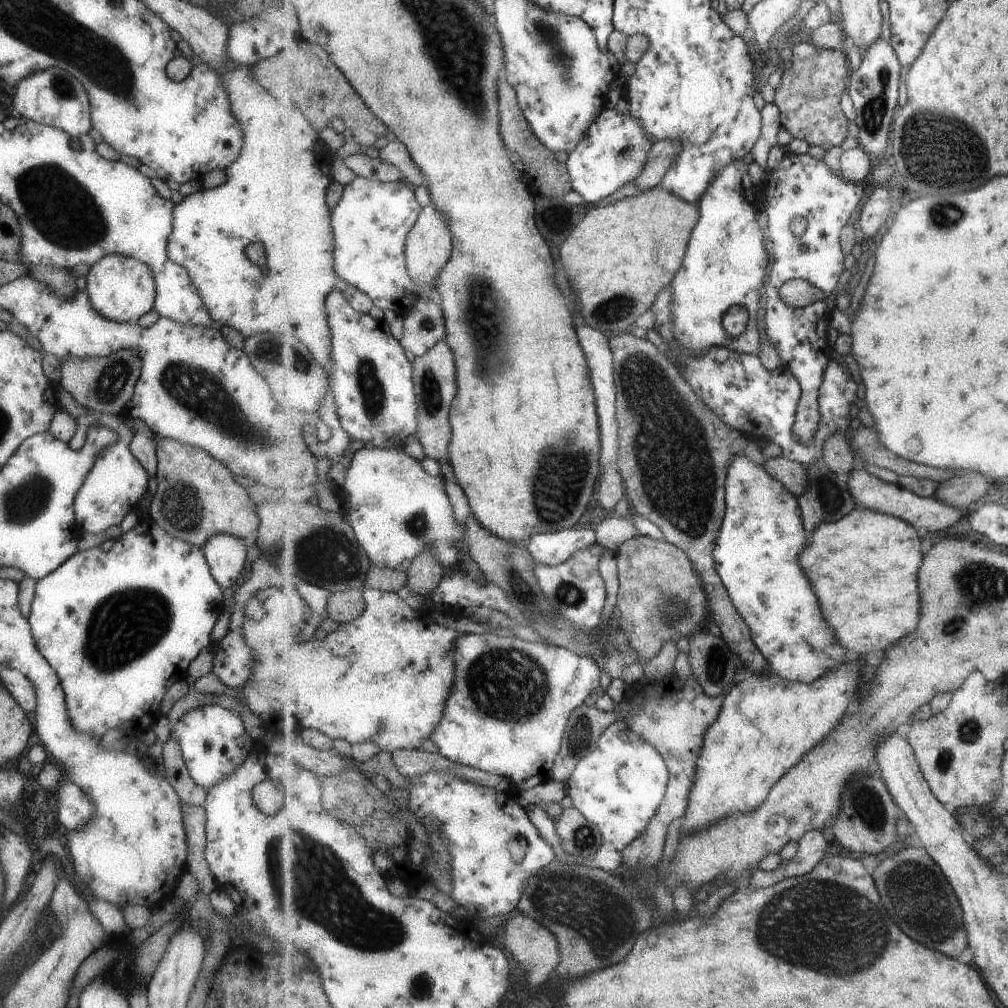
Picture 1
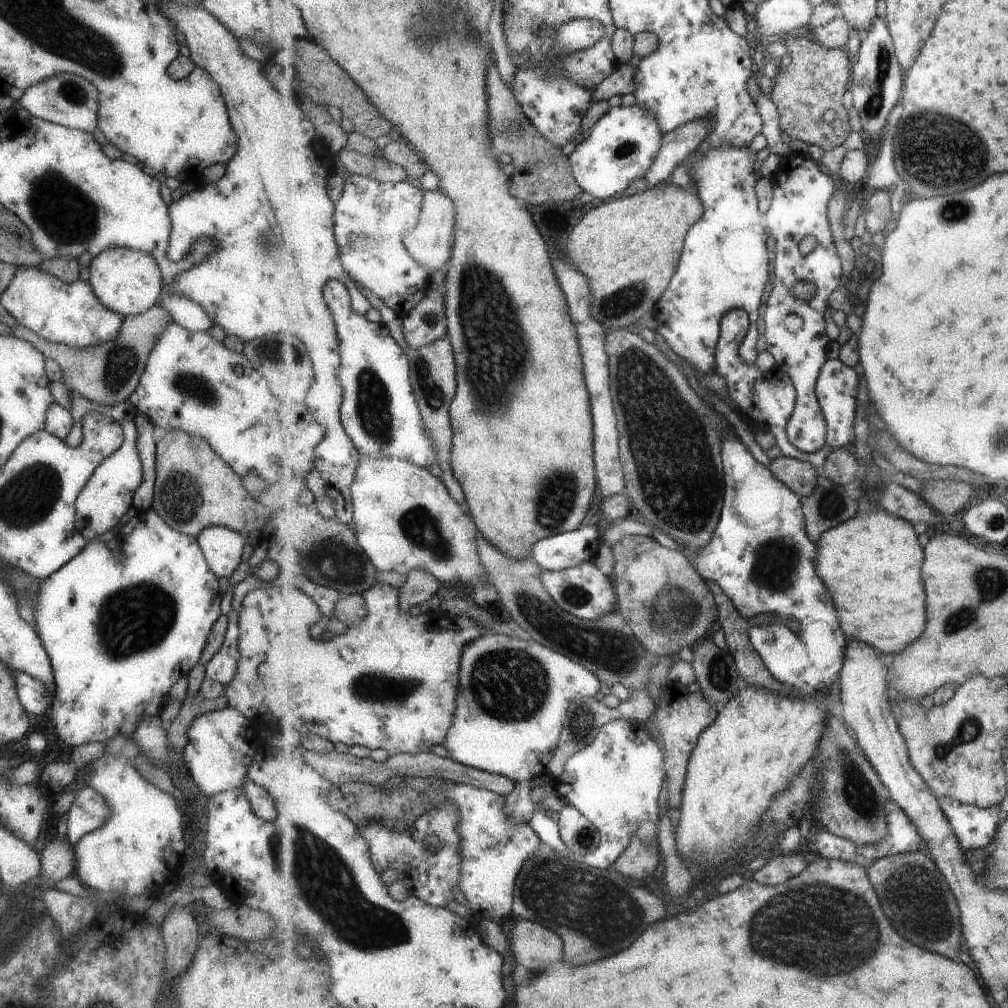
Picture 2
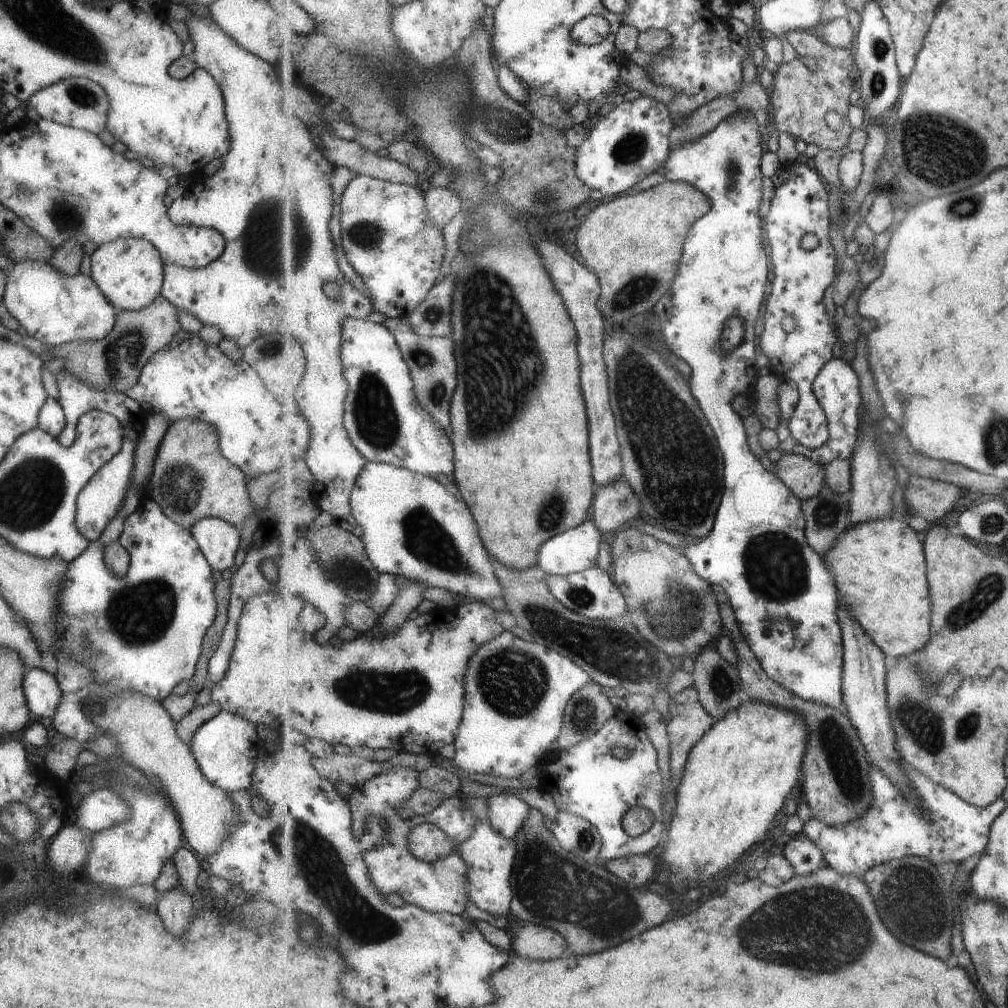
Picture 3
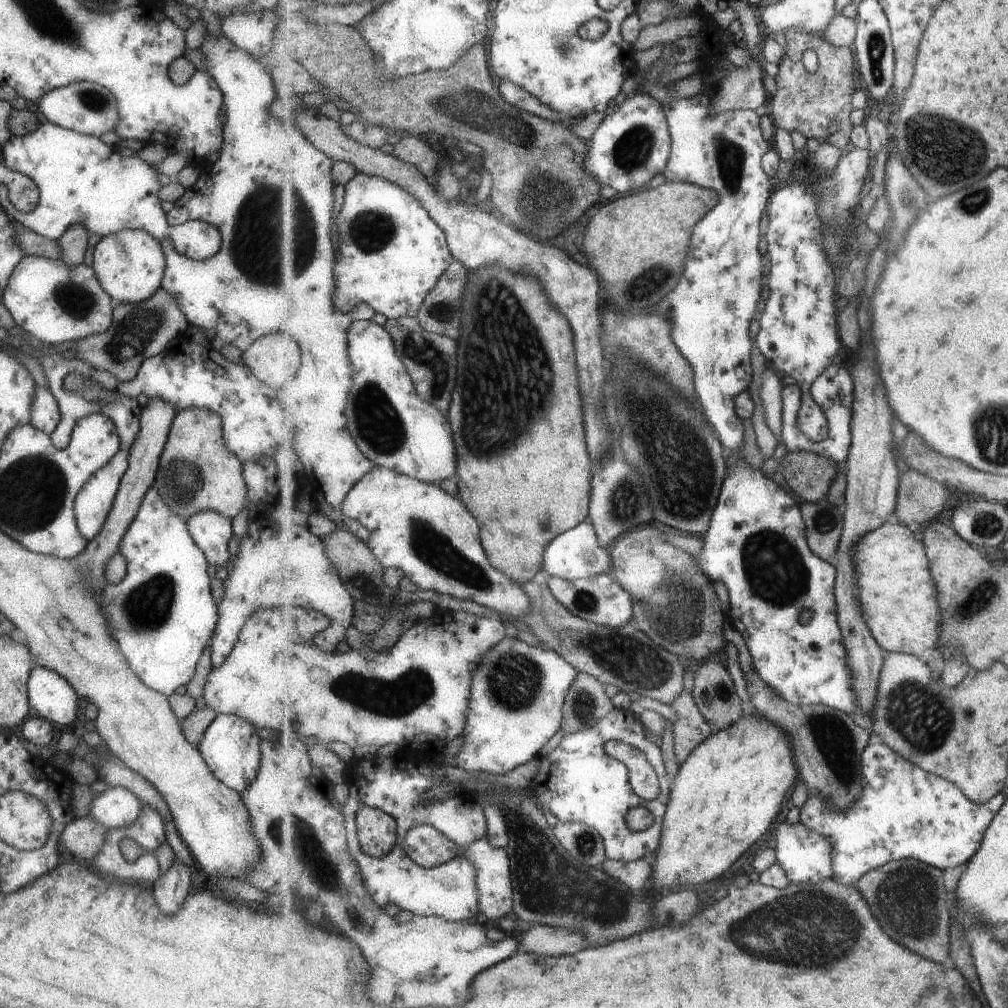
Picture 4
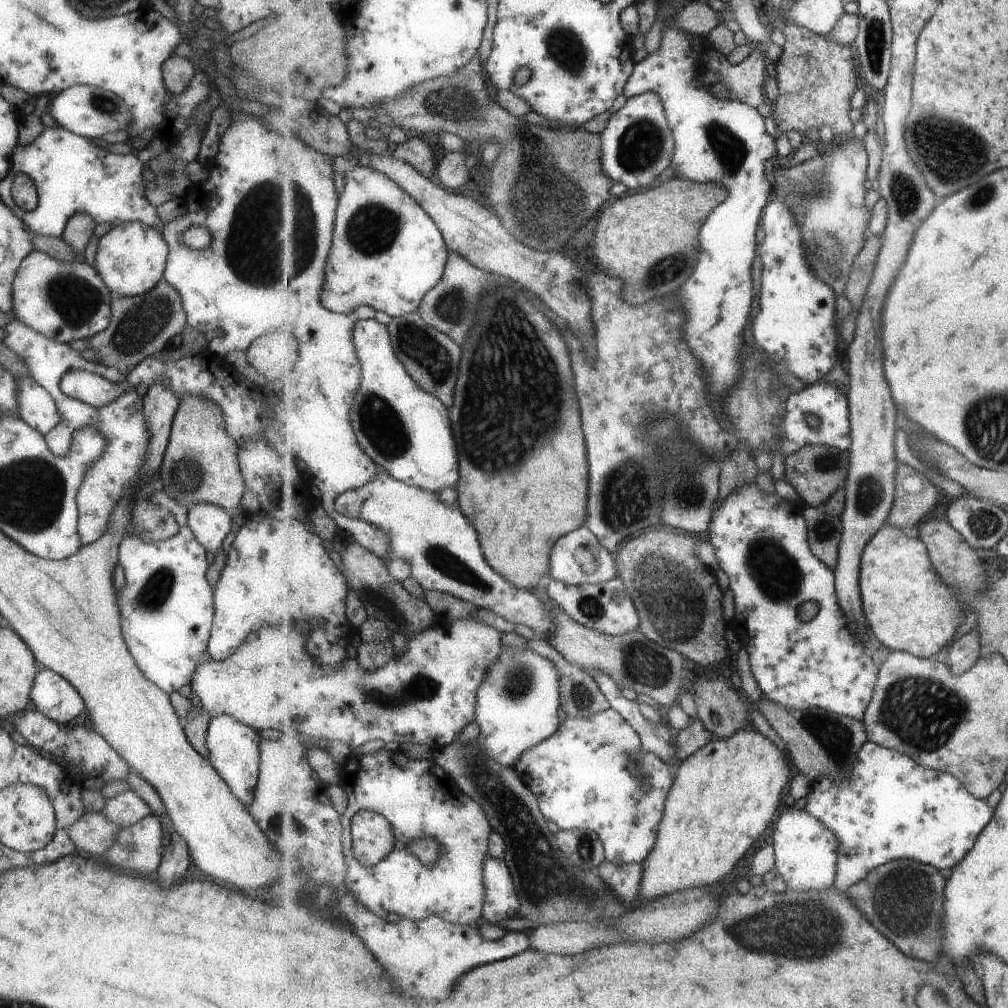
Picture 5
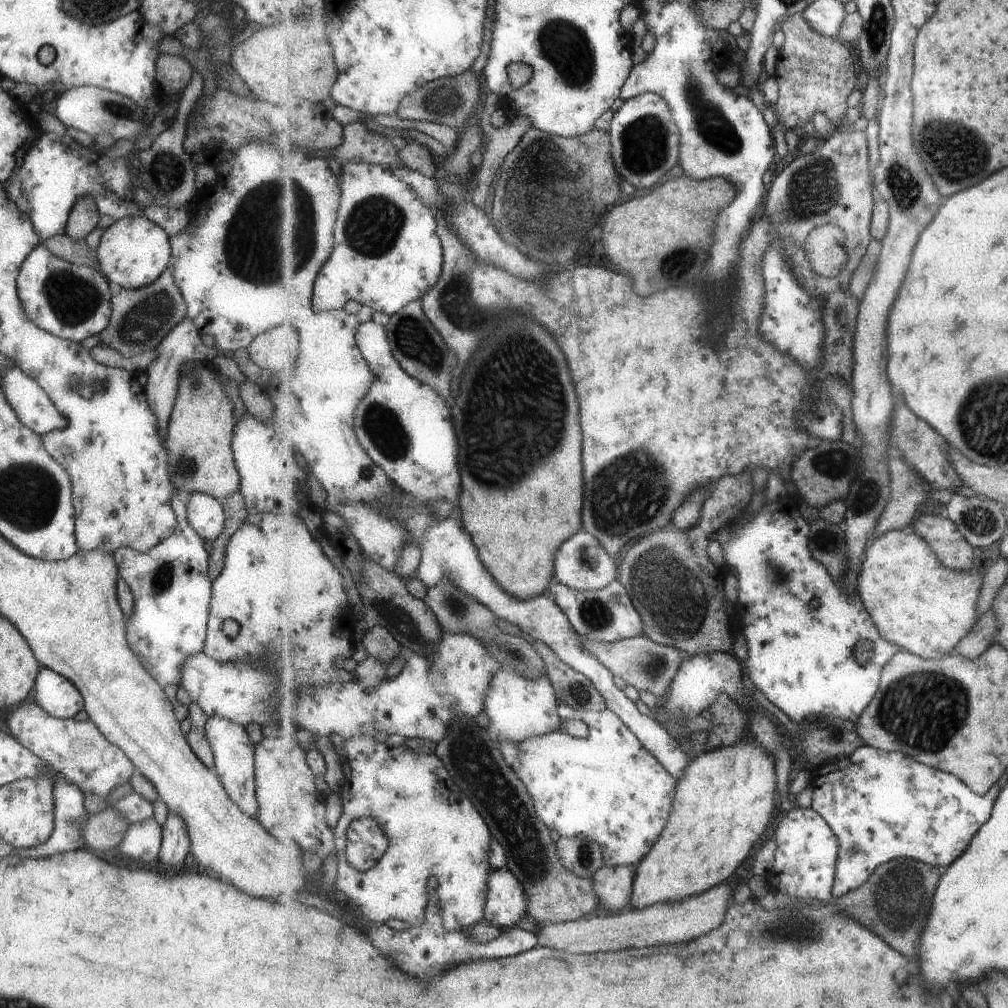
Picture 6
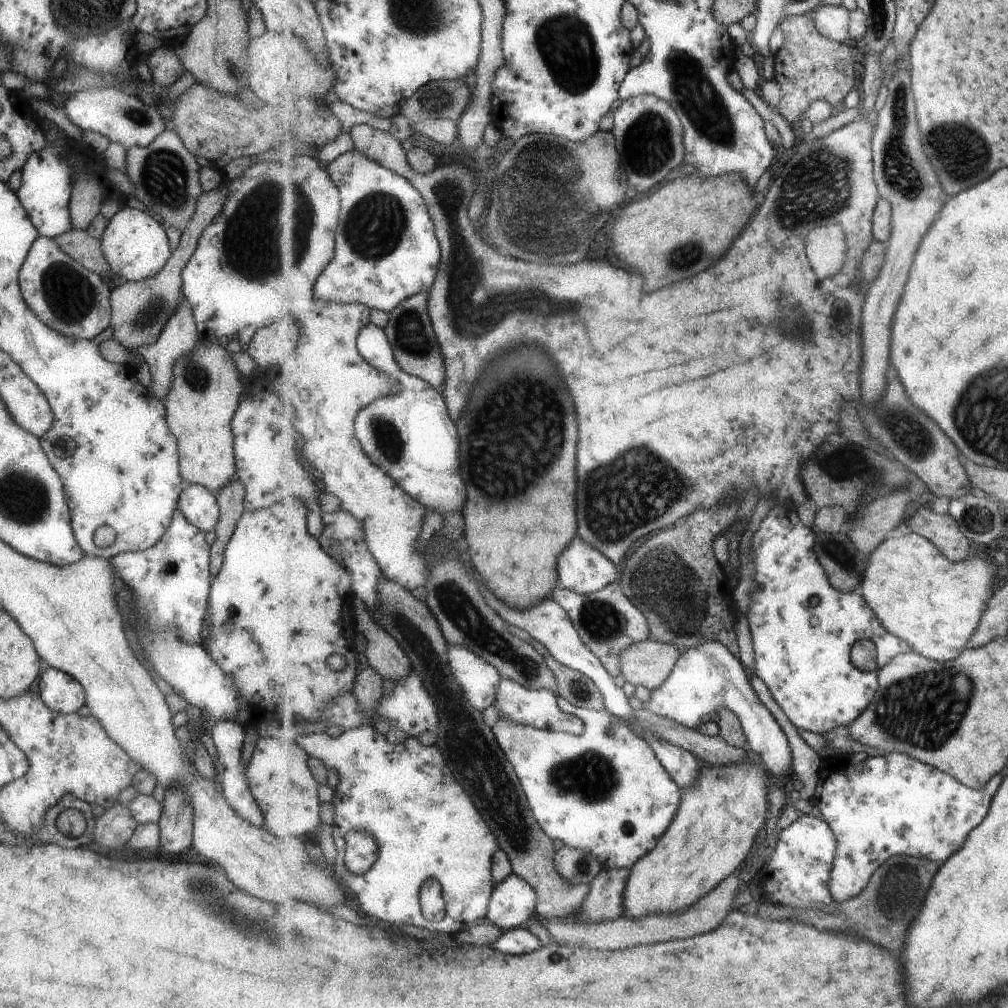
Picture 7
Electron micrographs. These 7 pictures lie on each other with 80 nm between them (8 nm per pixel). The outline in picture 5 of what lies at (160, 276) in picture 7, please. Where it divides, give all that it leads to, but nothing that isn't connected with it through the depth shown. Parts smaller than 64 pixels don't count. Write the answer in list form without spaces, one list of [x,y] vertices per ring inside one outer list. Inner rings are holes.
[[[163,277],[141,296],[123,298],[112,295],[110,314],[109,324],[88,338],[87,350],[91,349],[99,354],[99,364],[116,368],[123,374],[127,374],[147,356],[164,348],[187,325],[179,293]]]

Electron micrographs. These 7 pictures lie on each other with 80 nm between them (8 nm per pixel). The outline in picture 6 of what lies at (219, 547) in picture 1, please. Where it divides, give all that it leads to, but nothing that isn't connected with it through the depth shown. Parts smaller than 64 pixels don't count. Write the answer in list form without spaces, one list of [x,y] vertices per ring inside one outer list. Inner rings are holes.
[[[193,491],[184,497],[187,522],[203,540],[212,540],[223,528],[225,517],[222,504],[204,492]]]

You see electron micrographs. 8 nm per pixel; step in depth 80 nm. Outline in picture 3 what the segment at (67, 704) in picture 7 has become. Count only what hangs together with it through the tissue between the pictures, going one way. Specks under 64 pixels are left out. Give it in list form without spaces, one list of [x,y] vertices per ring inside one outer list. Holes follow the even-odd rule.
[[[39,667],[26,669],[22,678],[22,692],[28,711],[37,718],[52,718],[61,691],[54,675]]]

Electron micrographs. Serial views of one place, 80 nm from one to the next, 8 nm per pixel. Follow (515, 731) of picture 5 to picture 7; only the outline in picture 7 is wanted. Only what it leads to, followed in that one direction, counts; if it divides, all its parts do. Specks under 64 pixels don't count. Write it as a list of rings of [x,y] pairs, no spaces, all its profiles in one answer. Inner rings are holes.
[[[503,679],[498,688],[498,695],[495,704],[499,718],[516,722],[520,725],[527,725],[538,729],[569,731],[570,733],[581,734],[584,726],[580,718],[567,714],[561,710],[559,696],[547,689],[530,689],[521,683]]]

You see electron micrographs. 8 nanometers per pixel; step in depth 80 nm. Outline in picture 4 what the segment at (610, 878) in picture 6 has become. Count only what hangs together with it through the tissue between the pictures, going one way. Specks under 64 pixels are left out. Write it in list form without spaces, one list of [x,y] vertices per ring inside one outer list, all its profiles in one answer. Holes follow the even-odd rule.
[[[647,858],[635,860],[634,862],[620,862],[608,859],[601,868],[615,880],[629,886],[631,892],[637,893],[647,886],[651,872],[653,872],[651,859],[647,862]]]

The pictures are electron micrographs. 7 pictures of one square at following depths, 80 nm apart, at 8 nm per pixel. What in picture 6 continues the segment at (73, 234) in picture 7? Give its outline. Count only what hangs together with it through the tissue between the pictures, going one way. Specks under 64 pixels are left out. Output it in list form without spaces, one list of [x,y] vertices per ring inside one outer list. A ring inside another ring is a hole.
[[[63,232],[46,238],[41,244],[55,256],[67,262],[97,267],[96,254],[86,245],[84,239],[72,239]]]

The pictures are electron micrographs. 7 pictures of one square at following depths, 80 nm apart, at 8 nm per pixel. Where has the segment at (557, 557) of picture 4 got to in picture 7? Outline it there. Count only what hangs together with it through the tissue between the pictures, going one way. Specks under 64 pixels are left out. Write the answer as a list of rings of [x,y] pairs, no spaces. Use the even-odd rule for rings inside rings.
[[[583,538],[573,540],[559,558],[558,566],[559,585],[582,595],[599,592],[618,581],[615,563]]]

